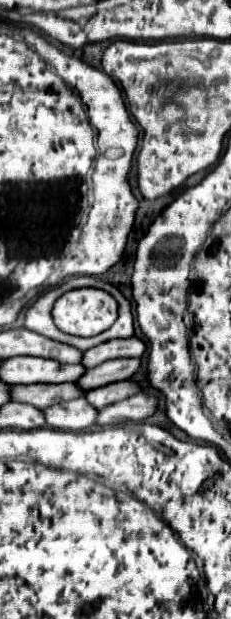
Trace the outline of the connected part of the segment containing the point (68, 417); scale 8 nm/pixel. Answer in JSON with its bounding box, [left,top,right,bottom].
[43,398,97,430]

